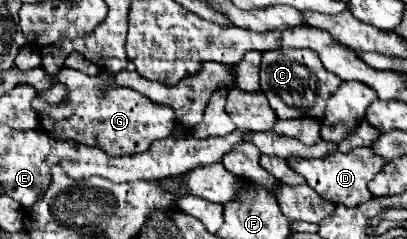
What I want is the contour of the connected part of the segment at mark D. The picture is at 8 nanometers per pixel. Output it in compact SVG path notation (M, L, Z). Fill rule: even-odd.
M355 148L355 152L333 152L333 156L327 158L315 158L315 160L295 160L295 156L291 156L291 160L287 160L287 164L291 164L291 168L301 174L305 178L305 182L319 194L323 196L323 200L327 202L341 202L345 206L359 206L367 200L371 200L371 192L367 188L367 184L373 180L375 174L381 172L385 160L381 156L377 156L371 148Z

